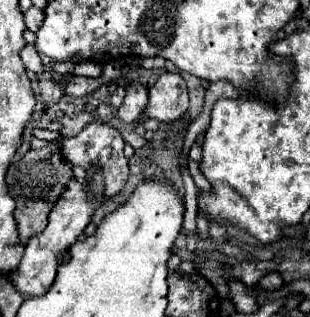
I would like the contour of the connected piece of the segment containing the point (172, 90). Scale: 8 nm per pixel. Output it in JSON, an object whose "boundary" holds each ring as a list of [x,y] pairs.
{"boundary":[[[163,72],[159,80],[149,88],[149,102],[139,122],[159,120],[173,122],[179,120],[189,108],[185,80],[179,74]]]}

